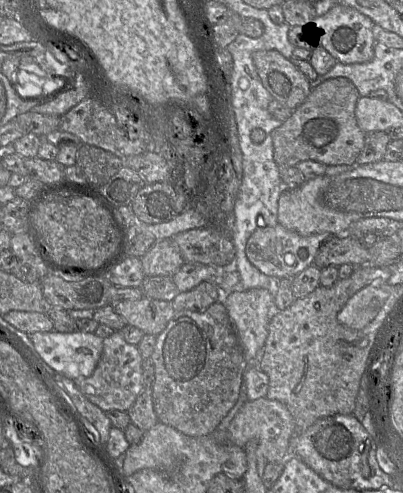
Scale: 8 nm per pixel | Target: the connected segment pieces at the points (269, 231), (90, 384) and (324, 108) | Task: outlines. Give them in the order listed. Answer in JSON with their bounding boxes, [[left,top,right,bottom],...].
[[246,217,333,280],[74,331,144,412],[273,77,366,167]]

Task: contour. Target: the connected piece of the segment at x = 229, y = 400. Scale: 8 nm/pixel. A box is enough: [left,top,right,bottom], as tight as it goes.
[151,301,246,437]

